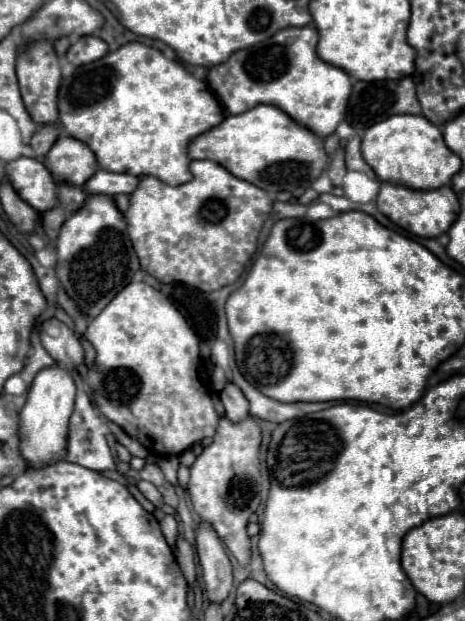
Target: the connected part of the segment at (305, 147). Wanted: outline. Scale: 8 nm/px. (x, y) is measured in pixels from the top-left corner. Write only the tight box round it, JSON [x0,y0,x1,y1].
[190,105,330,193]

